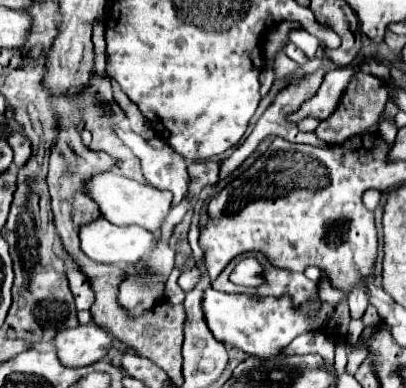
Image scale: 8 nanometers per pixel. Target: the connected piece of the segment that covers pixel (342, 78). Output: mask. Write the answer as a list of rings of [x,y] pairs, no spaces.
[[[332,69],[326,77],[318,93],[302,103],[302,107],[294,113],[288,115],[290,123],[298,123],[304,117],[314,117],[314,119],[326,119],[334,113],[334,107],[338,107],[338,99],[342,99],[342,91],[346,91],[346,83],[354,77],[354,69]]]

